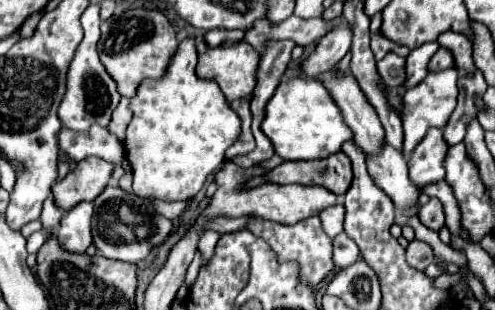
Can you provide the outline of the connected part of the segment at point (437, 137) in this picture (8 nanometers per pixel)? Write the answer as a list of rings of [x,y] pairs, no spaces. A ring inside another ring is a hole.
[[[429,129],[427,137],[415,147],[407,165],[409,165],[409,179],[417,189],[425,185],[437,183],[445,179],[443,173],[443,157],[447,155],[447,143],[443,139],[441,129]]]

